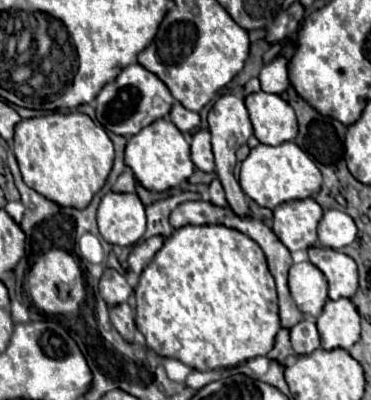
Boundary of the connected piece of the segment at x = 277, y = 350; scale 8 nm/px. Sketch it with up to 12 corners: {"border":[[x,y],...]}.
{"border":[[280,330],[270,360],[286,364],[292,356],[288,330]]}

